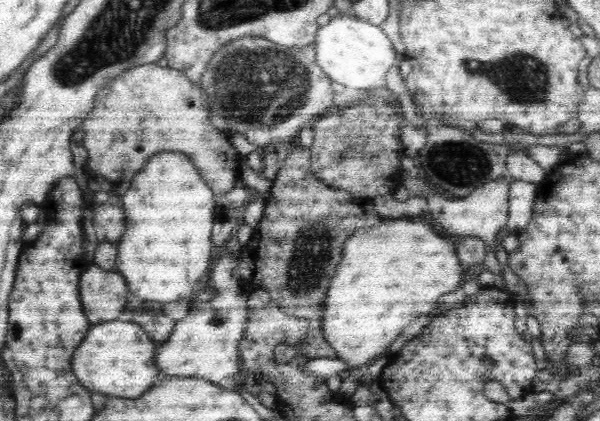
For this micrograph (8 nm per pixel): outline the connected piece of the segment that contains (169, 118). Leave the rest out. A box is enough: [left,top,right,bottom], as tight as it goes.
[81,63,245,194]

